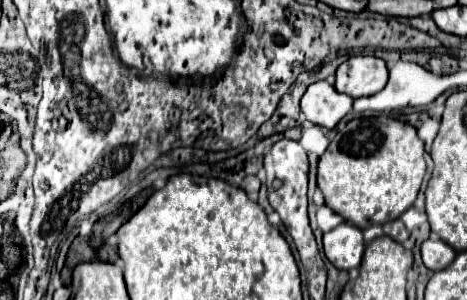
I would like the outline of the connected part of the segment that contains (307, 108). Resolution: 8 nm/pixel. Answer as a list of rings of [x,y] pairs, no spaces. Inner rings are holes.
[[[313,82],[301,98],[301,112],[305,118],[323,128],[335,128],[335,124],[351,110],[353,98],[337,92],[329,82]]]

